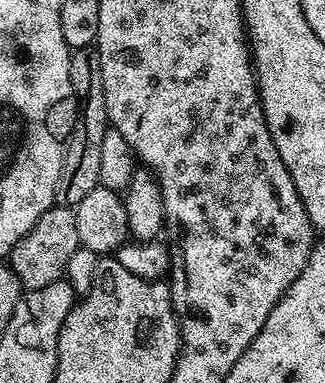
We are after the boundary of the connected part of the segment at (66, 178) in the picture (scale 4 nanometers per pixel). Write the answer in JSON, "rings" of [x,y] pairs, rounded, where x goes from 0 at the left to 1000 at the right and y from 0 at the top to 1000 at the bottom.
{"rings":[[[292,120],[237,123],[215,159],[222,245],[246,256],[246,313],[222,342],[222,366],[203,373],[203,413],[185,470],[172,486],[172,530],[188,540],[231,543],[308,475],[314,431],[314,358],[338,339],[326,243],[314,232],[314,149]]]}

